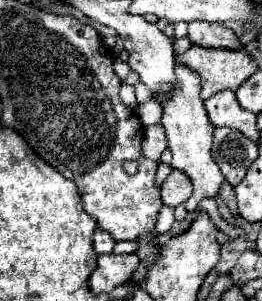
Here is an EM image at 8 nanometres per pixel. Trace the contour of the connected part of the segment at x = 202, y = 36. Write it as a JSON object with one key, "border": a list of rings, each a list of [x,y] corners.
{"border":[[[190,22],[188,38],[192,44],[204,46],[204,48],[240,48],[242,46],[238,36],[224,24]]]}

